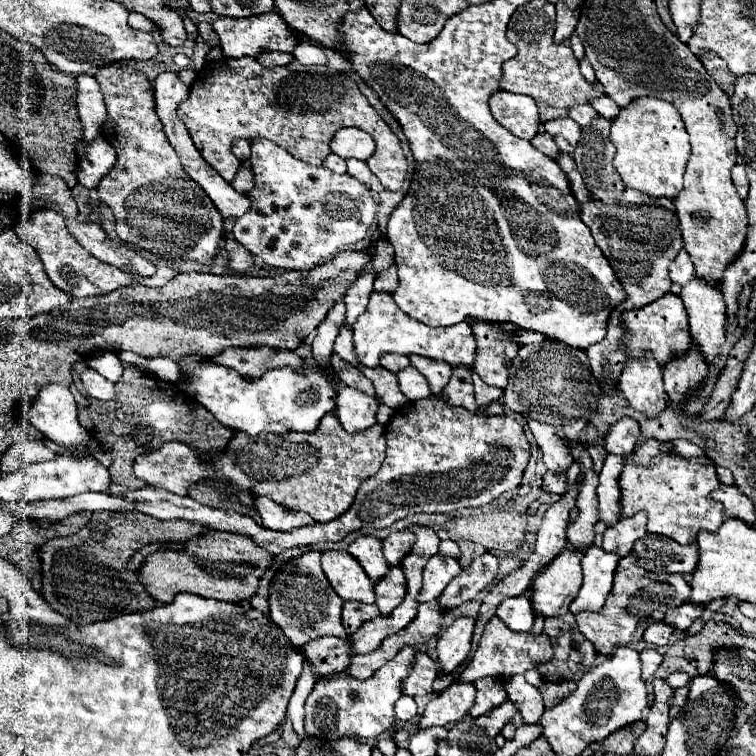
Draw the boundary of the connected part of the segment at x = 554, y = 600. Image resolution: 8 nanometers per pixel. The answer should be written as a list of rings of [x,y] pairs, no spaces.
[[[564,549],[532,583],[532,611],[536,617],[560,617],[568,613],[568,607],[572,603],[572,599],[576,599],[578,591],[580,591],[580,579],[582,579],[582,571],[580,571],[580,555],[584,555],[584,551],[568,551]]]

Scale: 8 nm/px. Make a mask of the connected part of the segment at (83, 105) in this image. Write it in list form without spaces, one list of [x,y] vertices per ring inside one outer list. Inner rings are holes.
[[[80,75],[78,79],[78,113],[84,127],[84,139],[94,141],[100,137],[104,125],[104,101],[98,89],[98,81],[92,75]]]

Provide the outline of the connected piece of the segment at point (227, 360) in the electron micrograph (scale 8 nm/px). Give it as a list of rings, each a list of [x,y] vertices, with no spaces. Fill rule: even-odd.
[[[258,347],[258,349],[228,349],[216,357],[212,357],[214,361],[228,365],[232,369],[238,369],[244,377],[260,377],[270,369],[276,367],[296,367],[300,369],[302,359],[296,353],[290,351],[272,351],[266,347]]]

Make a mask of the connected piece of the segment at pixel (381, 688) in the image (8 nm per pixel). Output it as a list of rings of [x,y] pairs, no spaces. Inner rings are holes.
[[[404,647],[404,651],[400,651],[384,667],[380,667],[376,675],[372,675],[366,681],[348,679],[348,675],[340,675],[338,679],[332,679],[332,681],[326,681],[326,679],[316,681],[314,691],[308,695],[306,707],[304,707],[306,709],[304,727],[308,737],[318,737],[326,741],[336,741],[342,737],[368,739],[392,729],[396,723],[394,703],[402,695],[400,683],[408,675],[414,663],[414,653],[416,649]]]

